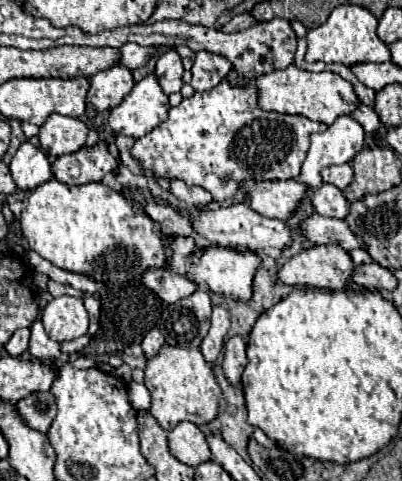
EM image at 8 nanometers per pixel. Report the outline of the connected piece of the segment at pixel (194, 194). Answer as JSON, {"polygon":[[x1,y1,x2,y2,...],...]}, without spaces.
{"polygon":[[171,180,171,192,181,202,185,202,189,208,193,208,193,206,207,206,207,204,213,202,213,196,205,188,187,186,187,184,183,184,183,180]]}

